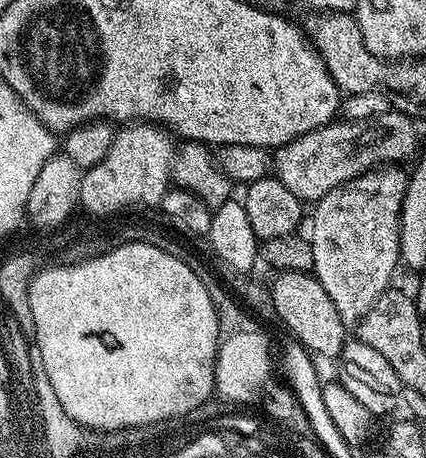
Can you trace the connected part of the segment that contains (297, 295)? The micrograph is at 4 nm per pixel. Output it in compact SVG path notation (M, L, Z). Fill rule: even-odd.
M284 270L273 277L274 282L269 283L273 317L279 318L290 329L289 337L305 346L311 355L337 359L348 341L348 327L340 320L340 312L336 312L336 304L332 304L328 292L324 292L324 284L310 272Z

